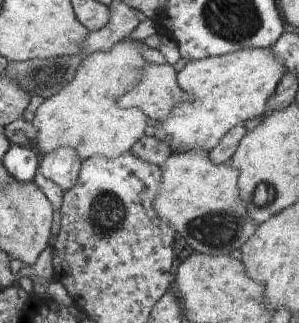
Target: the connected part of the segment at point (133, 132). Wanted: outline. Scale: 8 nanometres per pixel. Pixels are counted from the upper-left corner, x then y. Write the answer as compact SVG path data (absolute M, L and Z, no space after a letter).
M127 39L118 42L111 50L89 53L87 58L82 60L75 78L66 87L63 87L61 92L44 100L36 112L33 122L38 130L36 144L41 152L46 155L59 147L70 146L75 147L80 152L83 160L87 160L93 155L119 158L134 148L139 139L145 136L150 116L142 108L121 108L117 105L117 100L125 92L135 88L137 82L143 78L143 70L148 62L143 56L141 43L143 40Z

